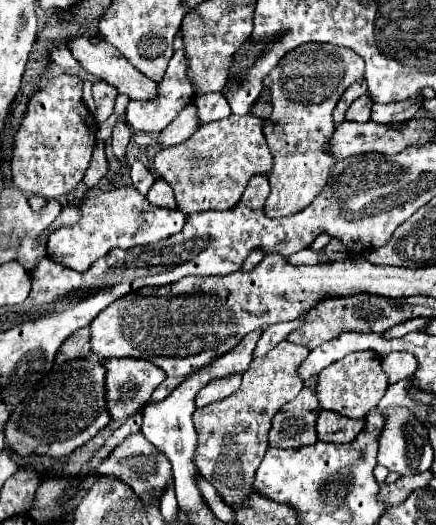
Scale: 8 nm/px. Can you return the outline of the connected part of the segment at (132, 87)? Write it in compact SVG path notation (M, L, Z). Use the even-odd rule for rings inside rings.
M83 32L81 36L77 36L73 42L71 42L71 54L79 60L79 64L85 68L85 72L101 78L103 82L111 84L113 88L117 88L117 92L121 94L127 94L129 98L133 100L149 100L149 98L155 98L157 94L157 84L153 80L149 80L147 76L143 76L133 64L129 64L119 52L117 48L113 48L111 44L107 44L105 40L97 42L97 44L91 44L89 38L93 34L91 32Z

